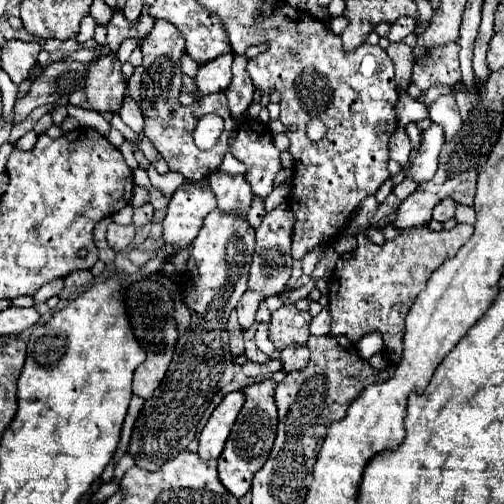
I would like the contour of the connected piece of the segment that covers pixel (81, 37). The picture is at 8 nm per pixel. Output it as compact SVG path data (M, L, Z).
M89 14L85 16L81 23L80 31L77 36L77 41L79 43L84 43L93 38L95 33L95 25L96 23L94 19Z

